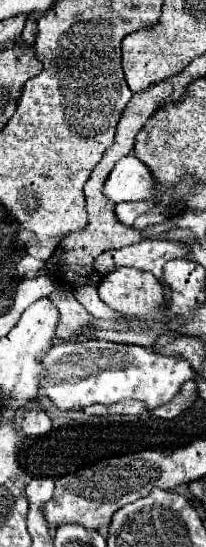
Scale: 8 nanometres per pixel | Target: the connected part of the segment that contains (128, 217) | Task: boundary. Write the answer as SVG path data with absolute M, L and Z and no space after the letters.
M157 197L157 199L151 199L151 201L143 201L143 203L141 203L141 201L139 201L139 203L133 203L133 201L129 201L129 203L119 203L117 209L115 209L117 219L119 219L123 225L131 227L133 221L135 221L141 213L149 211L149 209L155 205L155 201L159 201L159 197Z

